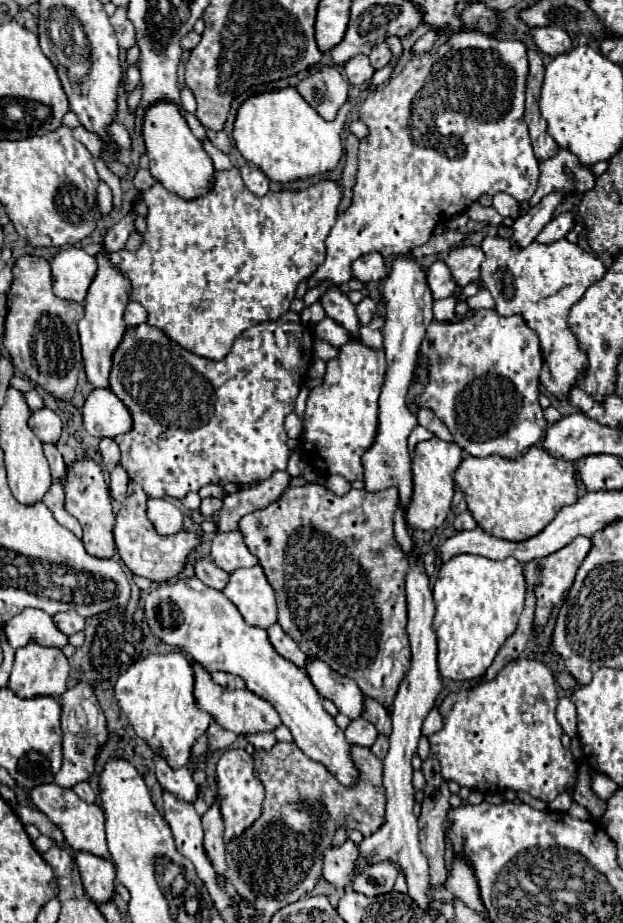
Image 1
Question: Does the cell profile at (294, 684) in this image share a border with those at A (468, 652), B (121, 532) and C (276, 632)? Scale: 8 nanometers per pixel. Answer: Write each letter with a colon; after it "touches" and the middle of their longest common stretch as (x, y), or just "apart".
A: apart
B: touches (165, 582)
C: touches (281, 654)

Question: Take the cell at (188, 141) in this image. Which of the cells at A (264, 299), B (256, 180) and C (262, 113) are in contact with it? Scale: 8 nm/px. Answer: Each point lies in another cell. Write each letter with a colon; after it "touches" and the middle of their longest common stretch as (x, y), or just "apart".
A: touches (183, 196)
B: apart
C: apart

